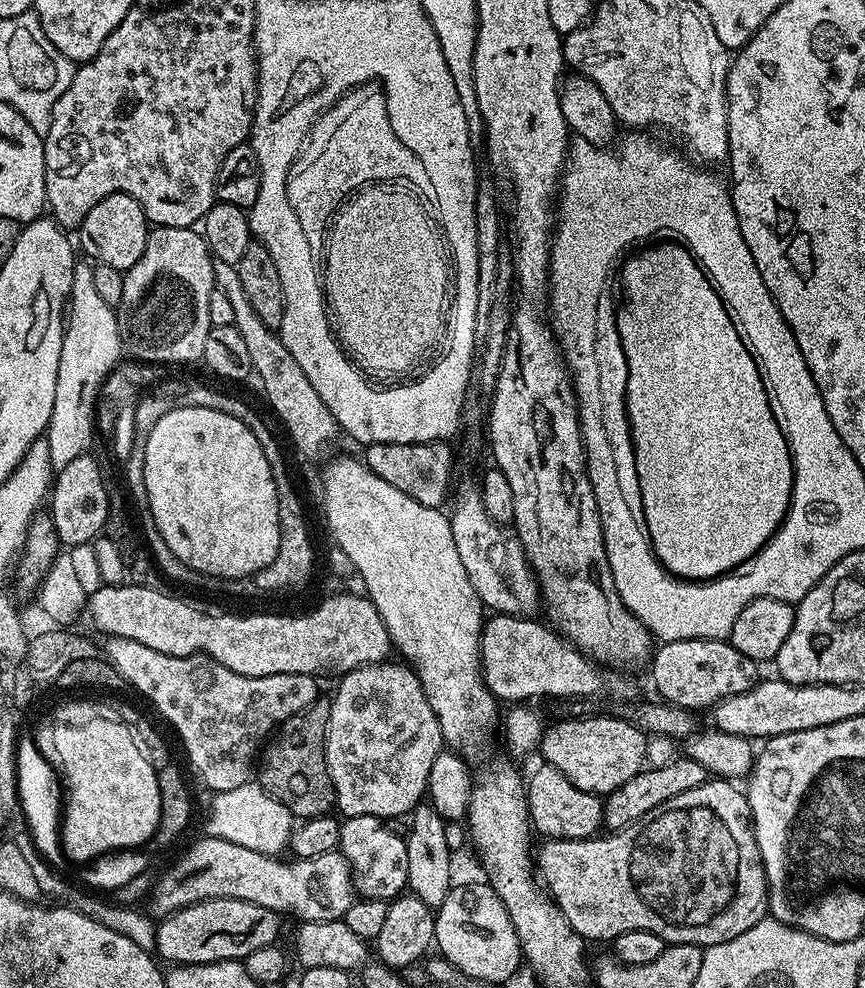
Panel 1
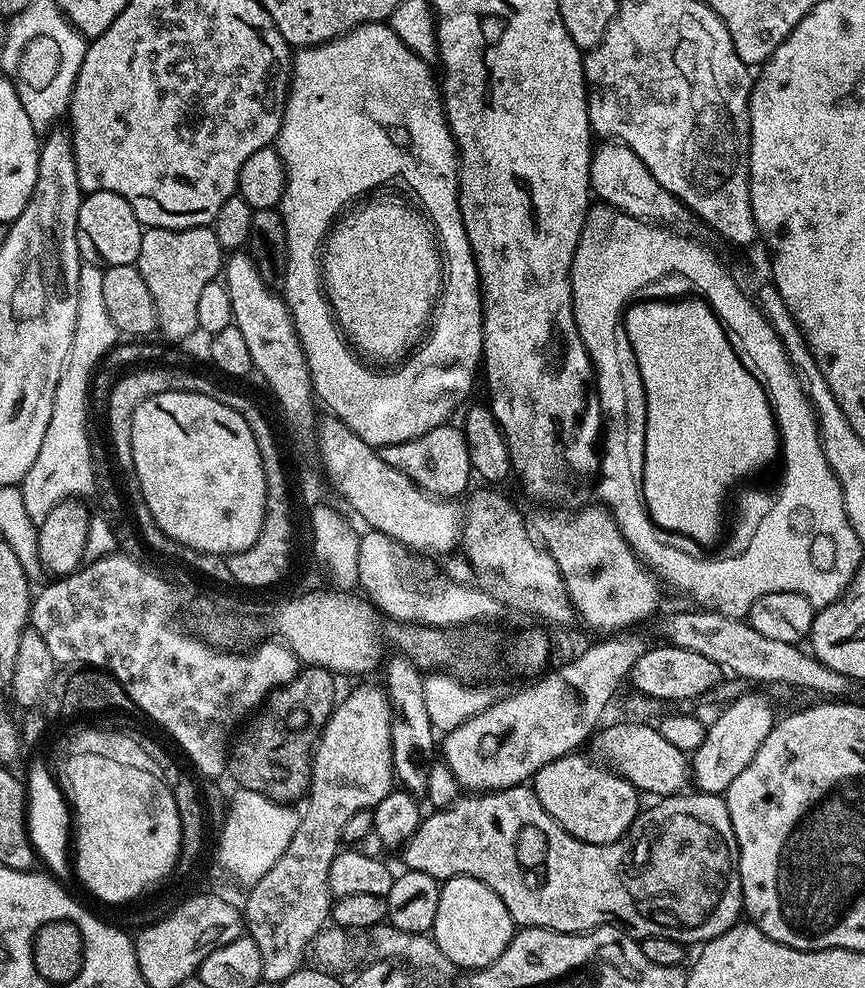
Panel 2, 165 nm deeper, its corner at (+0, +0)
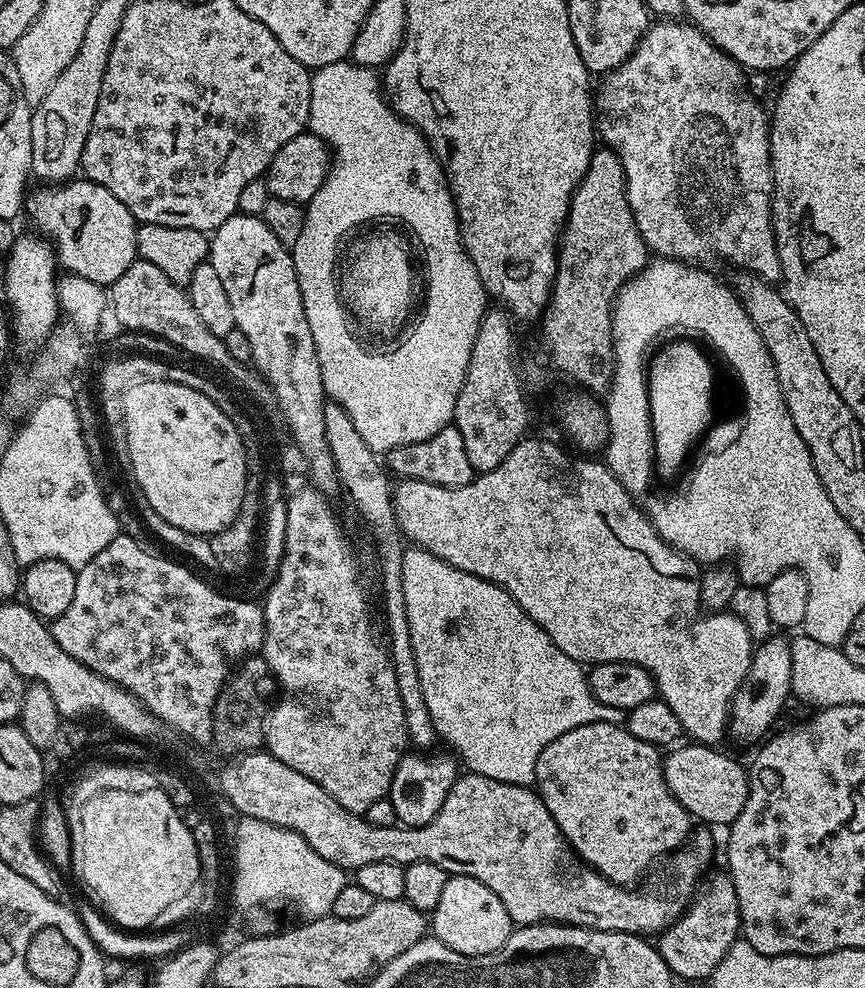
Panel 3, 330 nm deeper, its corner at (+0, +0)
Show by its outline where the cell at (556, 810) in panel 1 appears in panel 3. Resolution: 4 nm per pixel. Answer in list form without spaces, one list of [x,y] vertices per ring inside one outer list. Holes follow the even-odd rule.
[[[590,722],[590,726],[574,726],[562,738],[554,738],[538,754],[534,791],[542,798],[546,810],[550,810],[573,853],[592,871],[601,872],[615,884],[635,885],[657,861],[675,852],[690,835],[689,814],[666,786],[661,749],[642,742],[642,738],[634,738],[627,727],[618,724]]]

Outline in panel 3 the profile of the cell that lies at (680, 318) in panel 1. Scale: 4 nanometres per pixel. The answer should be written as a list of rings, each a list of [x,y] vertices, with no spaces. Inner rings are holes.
[[[687,338],[665,343],[651,357],[648,405],[652,419],[654,468],[659,475],[661,472],[664,476],[679,477],[694,449],[714,423],[714,417],[708,413],[712,408],[712,395],[716,392],[716,372],[712,369],[711,359],[713,357],[699,343]]]

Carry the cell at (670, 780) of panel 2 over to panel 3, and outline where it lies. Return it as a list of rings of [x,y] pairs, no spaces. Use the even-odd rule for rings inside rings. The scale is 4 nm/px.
[[[695,742],[684,743],[673,747],[669,751],[673,752],[663,757],[664,777],[670,794],[678,798],[693,821],[700,820],[696,822],[703,822],[708,826],[730,826],[736,821],[738,814],[742,814],[742,806],[746,806],[748,774],[745,765],[742,766],[734,757],[719,752],[719,747]]]

